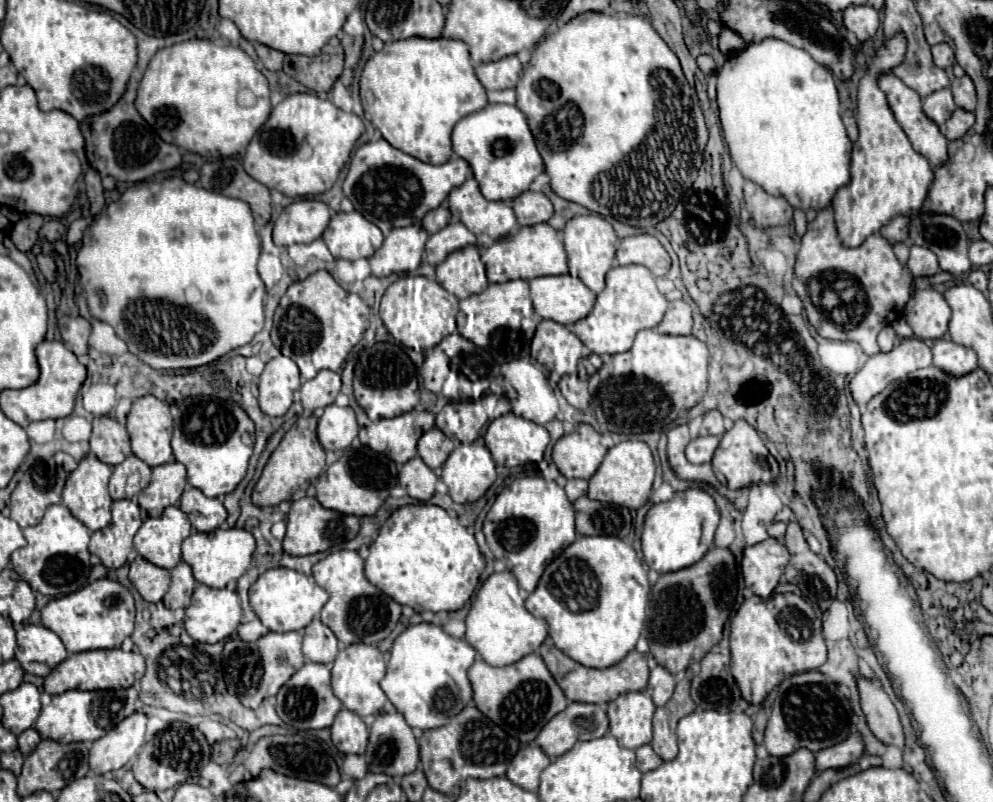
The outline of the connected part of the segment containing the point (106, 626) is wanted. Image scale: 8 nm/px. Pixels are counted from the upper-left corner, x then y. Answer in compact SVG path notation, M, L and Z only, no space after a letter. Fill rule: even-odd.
M102 578L78 592L48 602L42 608L42 624L60 636L70 654L120 648L122 640L134 630L134 598L120 582Z

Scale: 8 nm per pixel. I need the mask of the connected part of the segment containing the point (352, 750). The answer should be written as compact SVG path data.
M346 708L336 714L334 724L330 726L334 746L344 754L364 754L368 744L368 728L362 718Z

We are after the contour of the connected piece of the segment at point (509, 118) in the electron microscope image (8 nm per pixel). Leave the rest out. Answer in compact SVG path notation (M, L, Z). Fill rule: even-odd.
M488 104L486 108L464 116L454 126L452 150L472 166L474 178L486 200L514 200L544 172L526 116L510 104Z

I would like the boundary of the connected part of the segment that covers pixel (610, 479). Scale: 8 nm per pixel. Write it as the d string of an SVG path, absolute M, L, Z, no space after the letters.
M636 440L620 442L608 450L608 454L604 456L604 462L596 470L596 474L590 478L588 496L592 500L620 504L630 510L638 510L640 506L648 502L652 482L654 482L654 472L656 472L656 464L654 464L650 448L644 442L636 442Z

